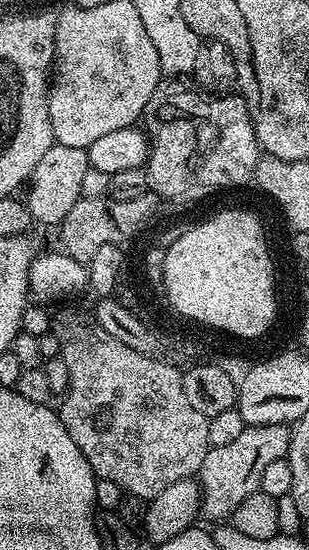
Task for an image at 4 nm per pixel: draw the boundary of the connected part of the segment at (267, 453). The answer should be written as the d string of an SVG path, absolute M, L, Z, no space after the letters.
M244 425L241 436L236 436L230 444L210 447L197 475L201 491L202 517L219 518L215 520L230 519L241 500L257 493L266 466L272 460L286 458L291 447L291 432L290 425Z

